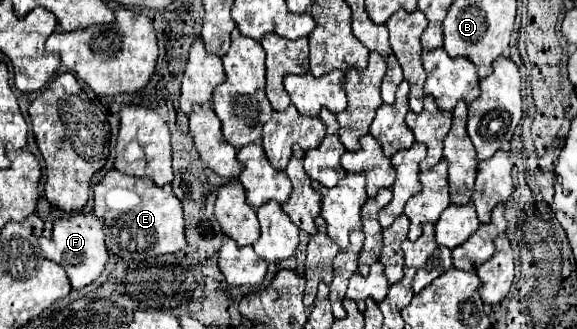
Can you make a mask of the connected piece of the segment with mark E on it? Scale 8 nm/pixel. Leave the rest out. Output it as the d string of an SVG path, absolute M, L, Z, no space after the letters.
M116 169L108 171L102 183L94 187L94 215L108 223L106 245L122 259L142 261L186 247L180 199L172 191L156 187L148 177L128 177Z

